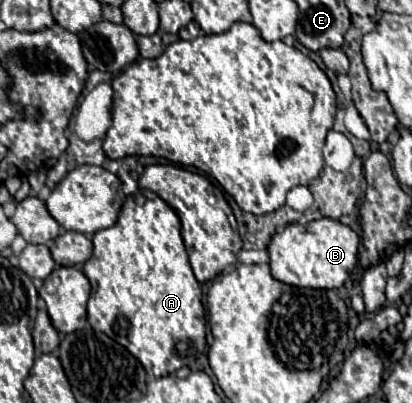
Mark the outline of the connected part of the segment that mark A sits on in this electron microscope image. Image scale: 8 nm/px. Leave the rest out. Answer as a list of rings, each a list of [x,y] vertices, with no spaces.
[[[138,189],[134,195],[126,197],[124,205],[122,205],[122,211],[120,211],[120,217],[116,221],[116,225],[108,227],[108,229],[100,229],[98,233],[94,233],[94,253],[92,257],[84,263],[84,275],[90,279],[92,283],[92,295],[88,299],[88,321],[92,325],[92,329],[96,331],[102,331],[106,333],[108,337],[112,337],[114,341],[118,341],[120,345],[124,345],[142,365],[148,373],[156,375],[156,377],[162,377],[162,375],[172,375],[176,373],[180,367],[188,365],[188,367],[194,367],[196,365],[196,359],[198,355],[205,350],[206,342],[206,313],[204,313],[204,305],[202,305],[202,289],[200,289],[200,283],[196,281],[194,273],[192,273],[192,267],[188,263],[188,253],[186,253],[186,247],[184,247],[184,241],[182,241],[182,235],[180,235],[180,219],[176,215],[176,211],[166,203],[162,201],[154,191],[148,191],[148,189]]]

